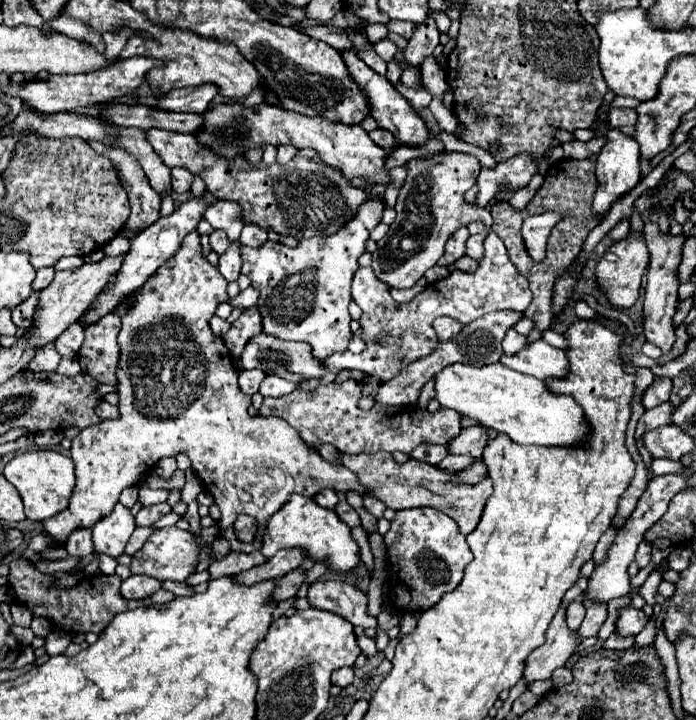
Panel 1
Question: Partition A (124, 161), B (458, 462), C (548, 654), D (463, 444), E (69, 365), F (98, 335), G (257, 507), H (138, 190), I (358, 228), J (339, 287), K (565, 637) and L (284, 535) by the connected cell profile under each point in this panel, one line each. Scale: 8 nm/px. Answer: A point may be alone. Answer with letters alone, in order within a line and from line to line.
A H
B
C K
D
E
F
G
I J
L

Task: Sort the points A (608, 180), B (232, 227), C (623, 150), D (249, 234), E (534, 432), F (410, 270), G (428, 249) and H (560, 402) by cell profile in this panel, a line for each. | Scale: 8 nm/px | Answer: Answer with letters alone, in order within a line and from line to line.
A C
B
D
E H
F G

